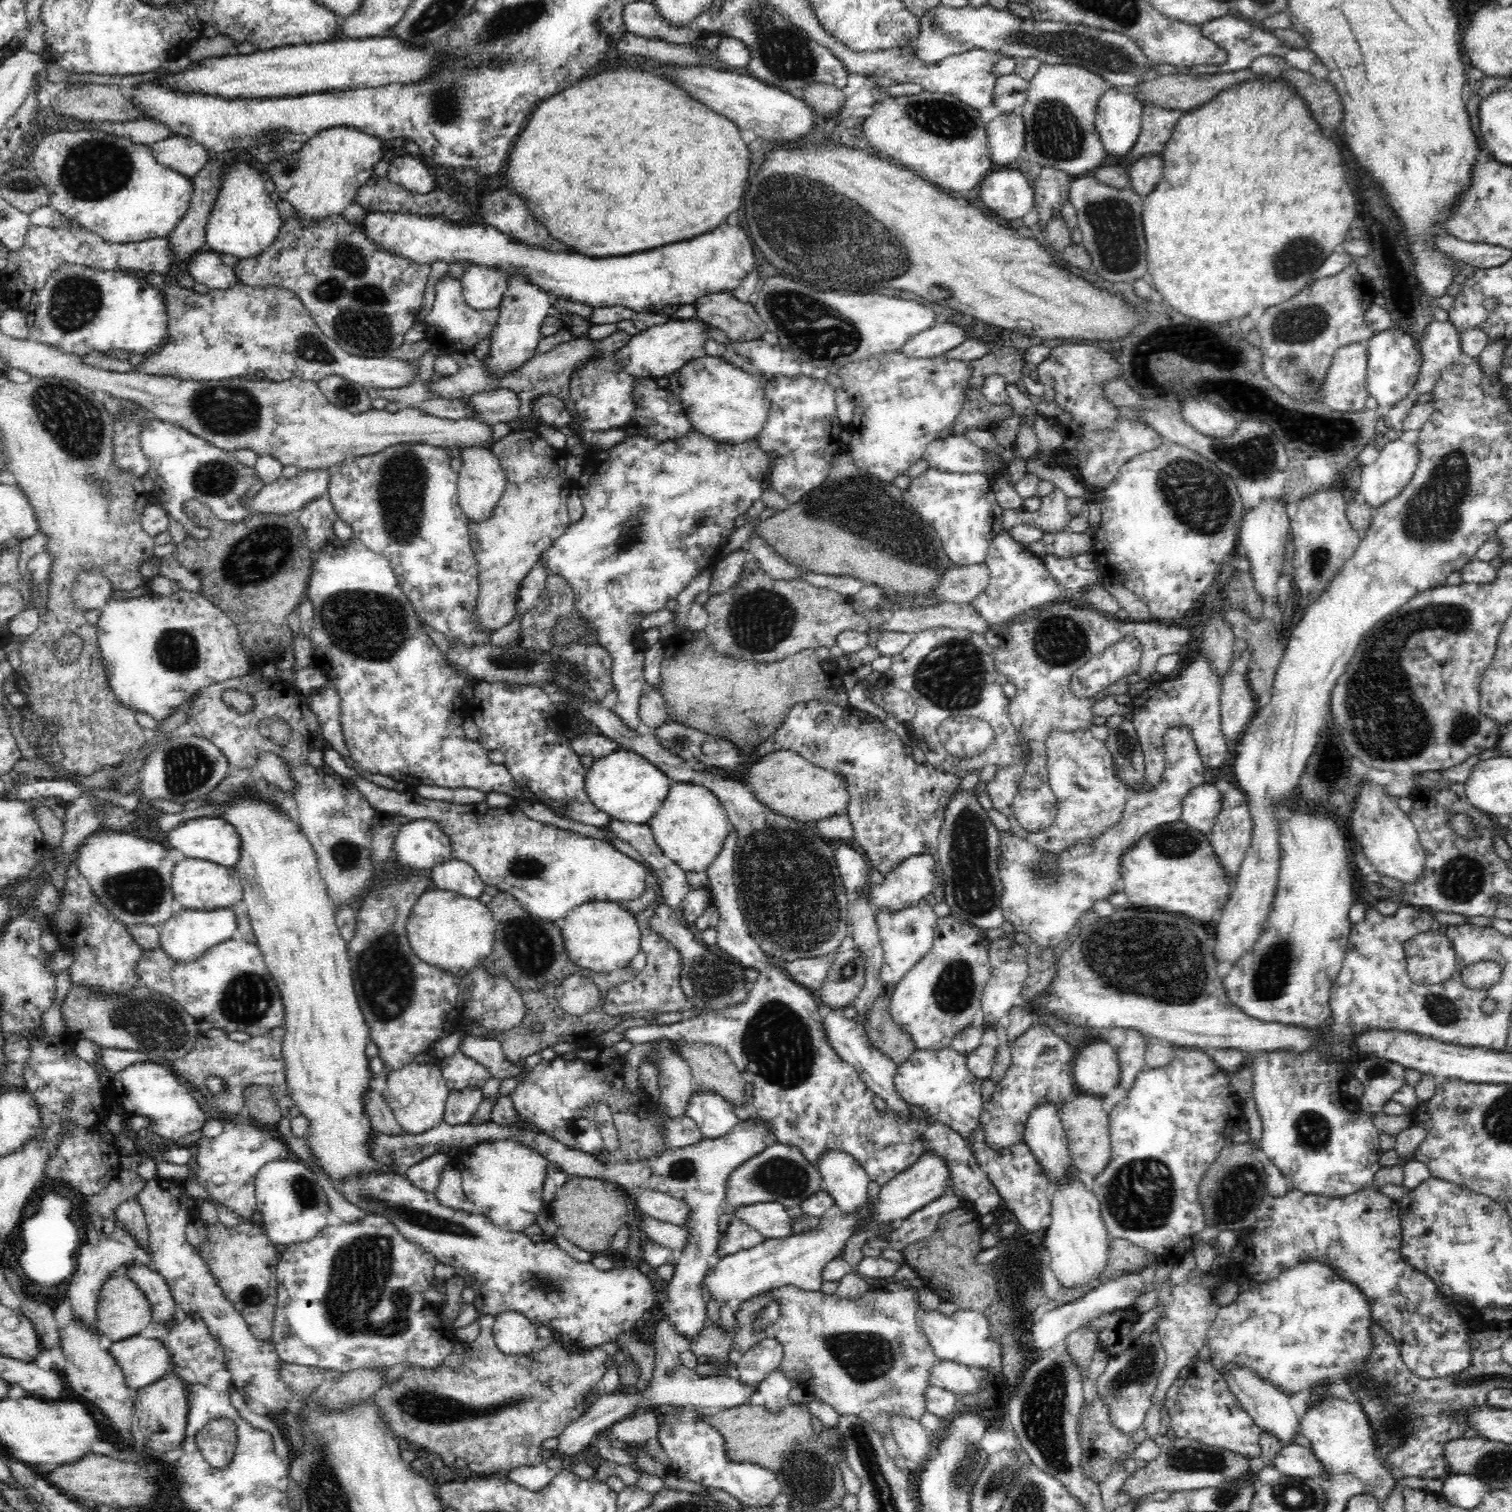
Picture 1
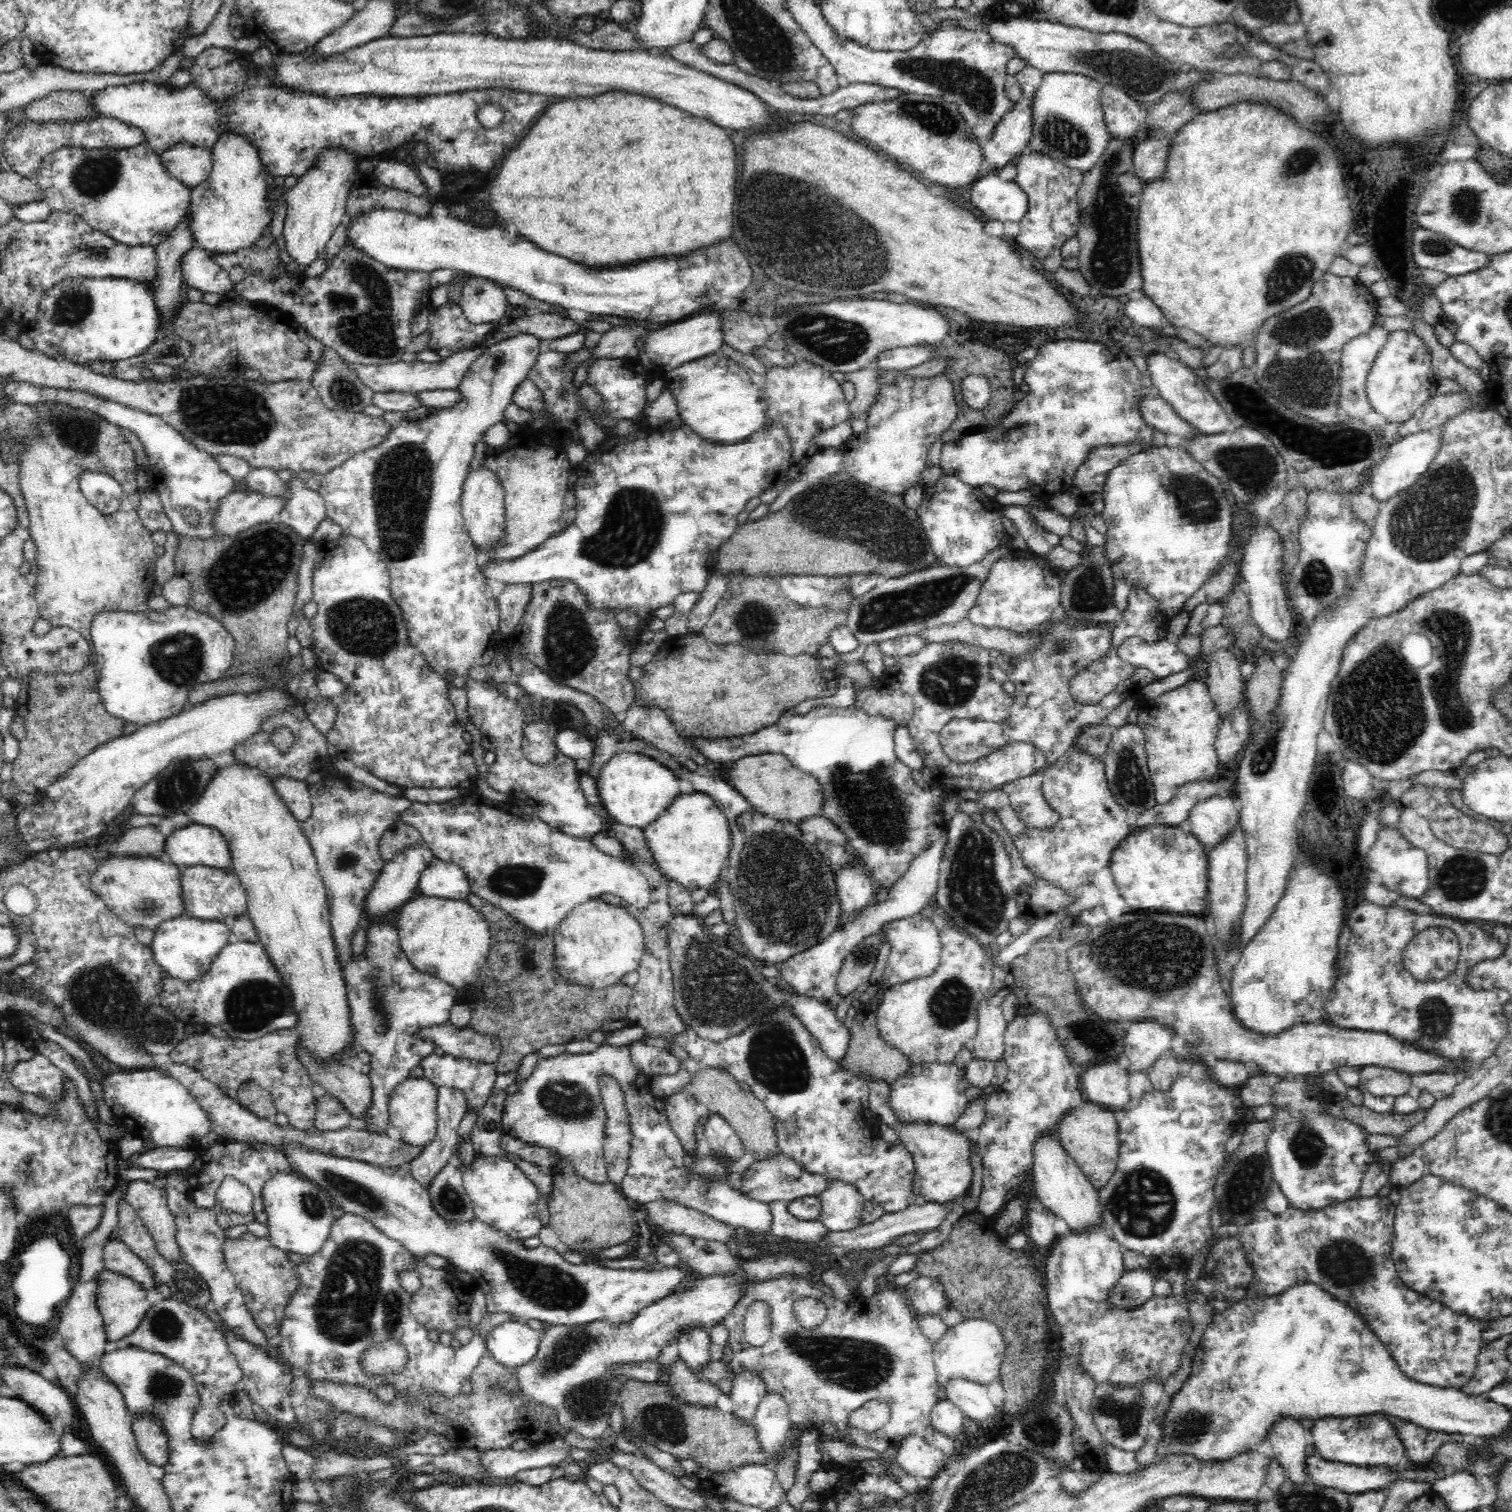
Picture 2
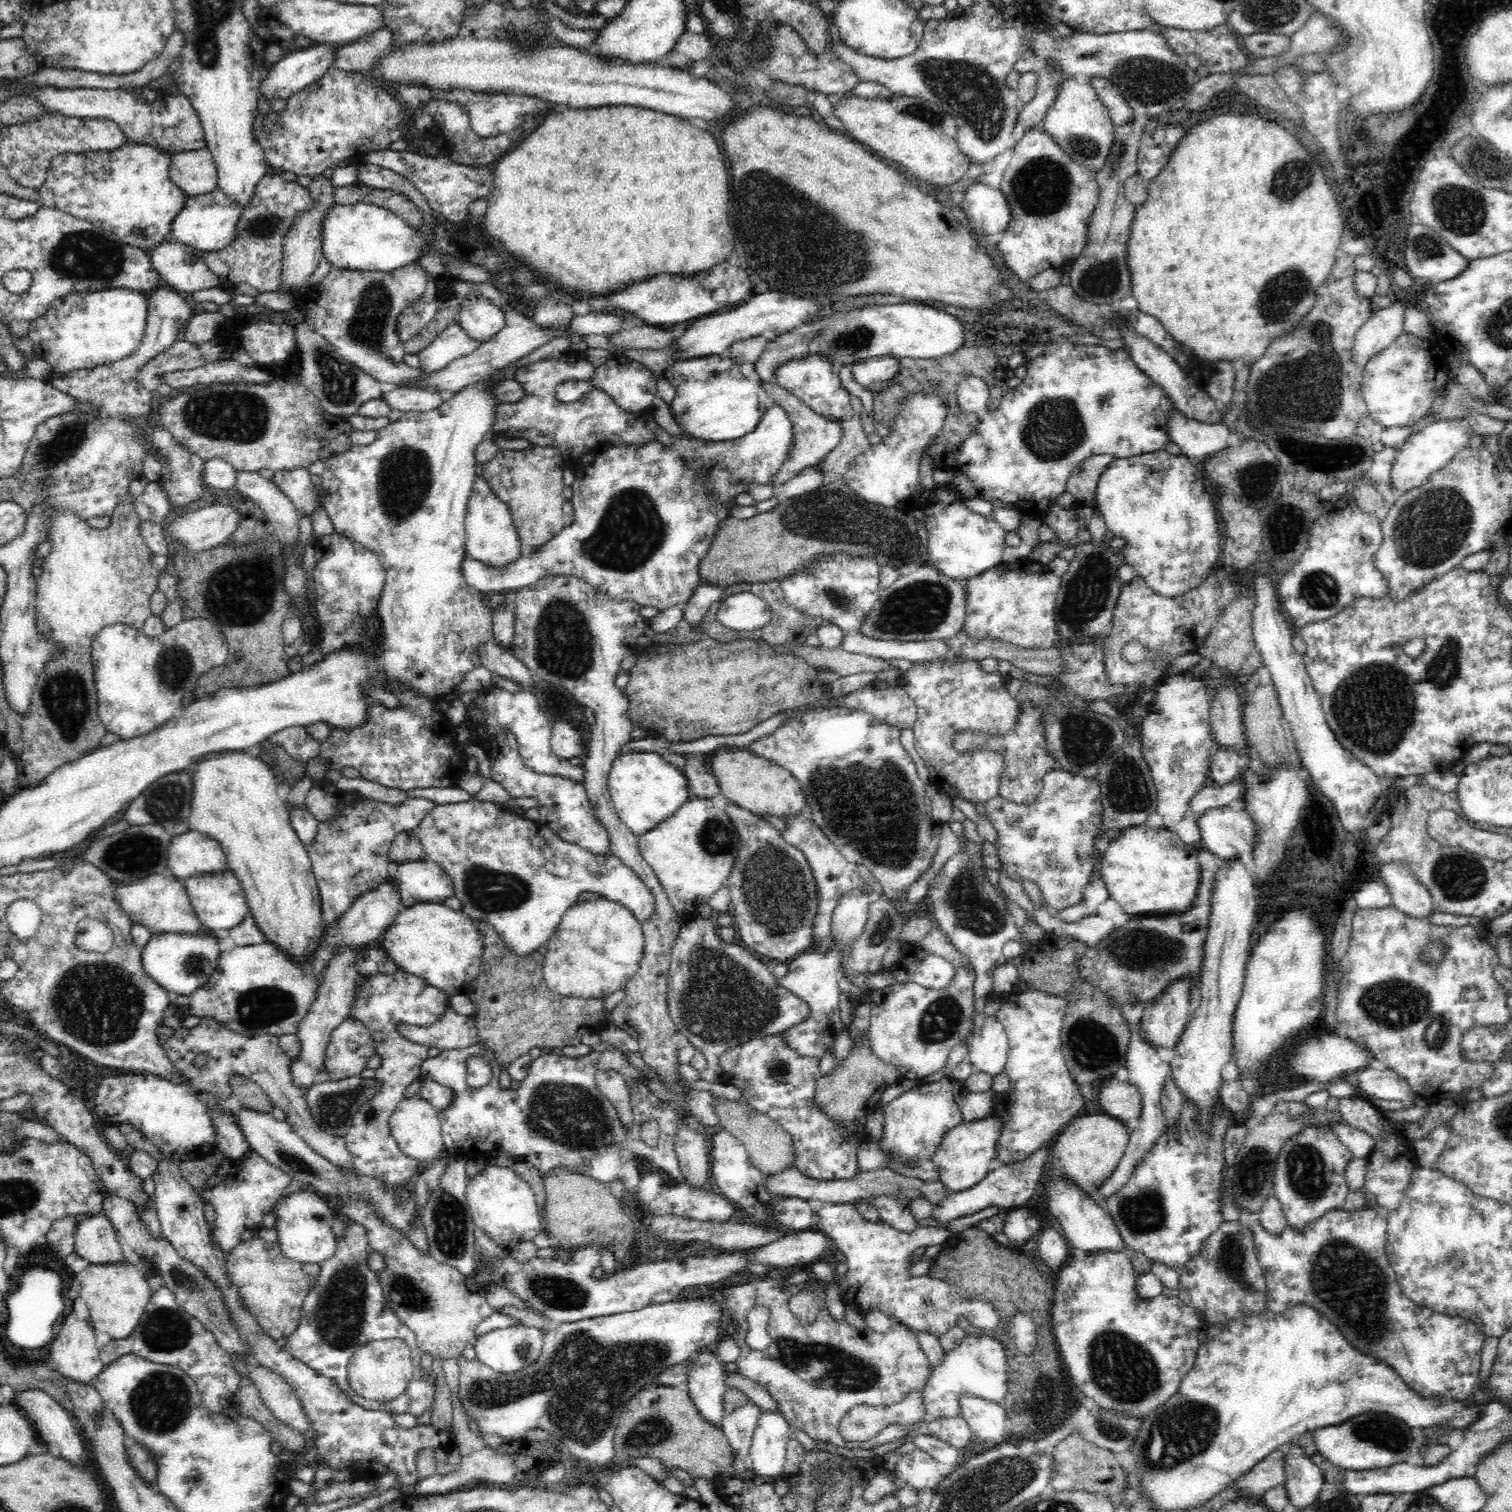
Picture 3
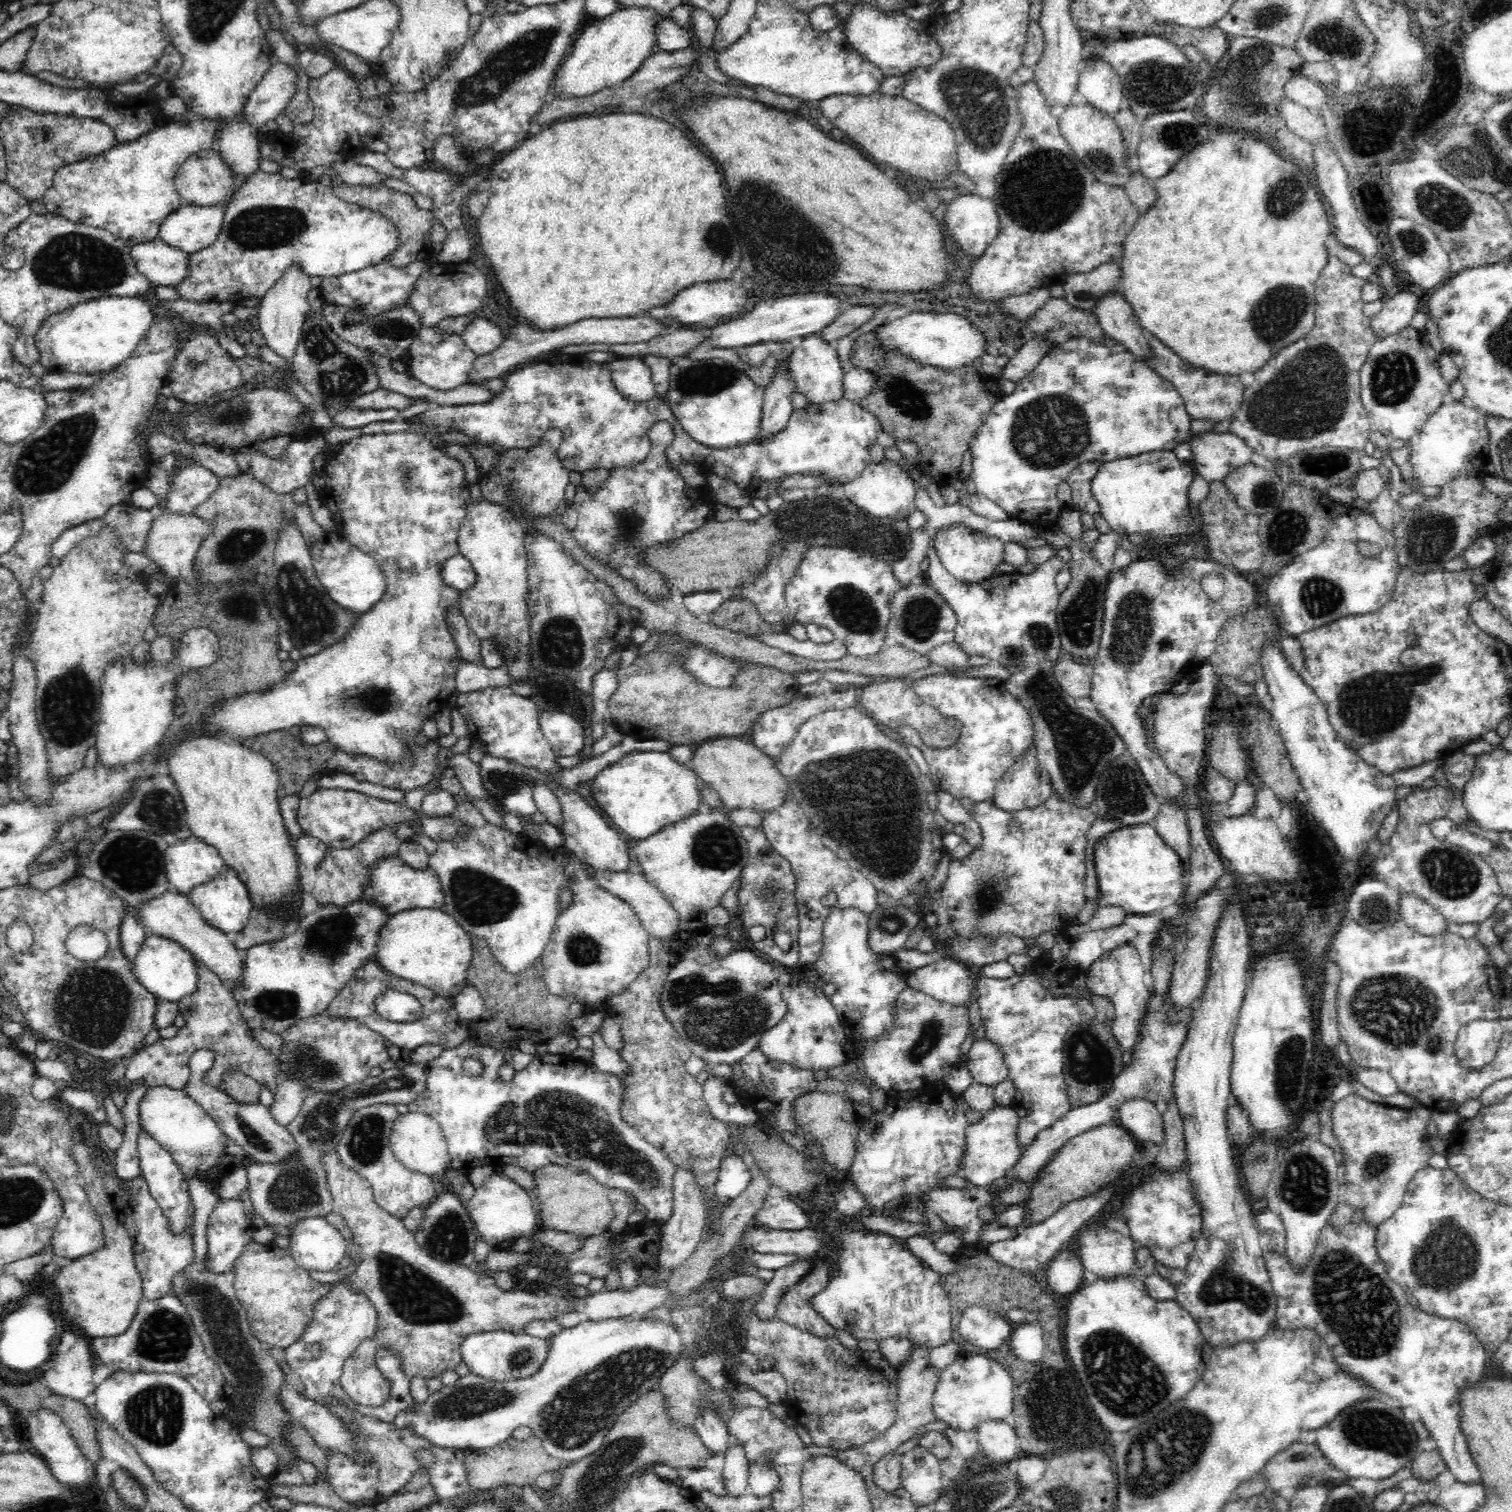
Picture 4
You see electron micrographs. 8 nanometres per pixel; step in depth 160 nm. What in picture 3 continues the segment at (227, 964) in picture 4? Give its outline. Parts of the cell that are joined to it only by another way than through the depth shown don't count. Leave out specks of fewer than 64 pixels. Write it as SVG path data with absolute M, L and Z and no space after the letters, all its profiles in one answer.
M150 874L144 878L132 880L128 884L118 882L115 886L114 901L120 905L121 912L126 913L133 923L149 928L153 934L162 931L190 931L190 933L212 931L209 928L203 928L200 920L197 920L189 901L185 881L176 878L175 875Z

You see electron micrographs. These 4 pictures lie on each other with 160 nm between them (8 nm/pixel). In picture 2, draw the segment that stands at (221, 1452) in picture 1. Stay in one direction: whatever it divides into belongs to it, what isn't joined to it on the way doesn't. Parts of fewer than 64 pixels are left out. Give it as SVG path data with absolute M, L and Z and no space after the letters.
M176 1298L160 1300L152 1306L136 1330L119 1341L109 1341L106 1352L117 1347L140 1346L146 1351L155 1351L171 1358L188 1370L197 1383L201 1405L191 1424L192 1437L209 1445L211 1438L226 1424L226 1415L220 1410L222 1399L233 1398L244 1377L242 1369L228 1348L224 1333L216 1329L212 1318L195 1307L180 1303Z

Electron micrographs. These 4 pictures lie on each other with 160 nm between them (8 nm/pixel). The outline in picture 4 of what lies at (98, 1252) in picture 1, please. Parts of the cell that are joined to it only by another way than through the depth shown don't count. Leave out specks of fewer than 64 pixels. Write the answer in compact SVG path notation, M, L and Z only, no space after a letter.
M77 1337L67 1353L60 1355L57 1361L52 1361L56 1362L56 1366L44 1374L44 1380L48 1386L52 1386L55 1394L83 1402L96 1389L92 1380L95 1370L93 1356L88 1340Z

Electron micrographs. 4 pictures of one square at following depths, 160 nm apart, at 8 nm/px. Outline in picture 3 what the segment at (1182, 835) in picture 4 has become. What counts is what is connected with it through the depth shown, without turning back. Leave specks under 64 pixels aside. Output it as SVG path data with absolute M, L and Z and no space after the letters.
M1172 675L1155 689L1155 698L1148 707L1148 714L1140 719L1143 756L1151 771L1157 791L1157 812L1162 817L1161 829L1172 830L1170 824L1186 818L1190 799L1210 783L1212 751L1215 735L1211 729L1209 714L1211 699L1206 684L1201 679Z

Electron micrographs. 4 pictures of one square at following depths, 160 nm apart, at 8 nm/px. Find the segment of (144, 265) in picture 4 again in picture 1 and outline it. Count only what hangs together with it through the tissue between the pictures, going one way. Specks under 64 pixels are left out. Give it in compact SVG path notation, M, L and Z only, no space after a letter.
M207 249L196 252L183 267L196 283L210 290L227 290L239 282L234 268L224 265L219 253Z

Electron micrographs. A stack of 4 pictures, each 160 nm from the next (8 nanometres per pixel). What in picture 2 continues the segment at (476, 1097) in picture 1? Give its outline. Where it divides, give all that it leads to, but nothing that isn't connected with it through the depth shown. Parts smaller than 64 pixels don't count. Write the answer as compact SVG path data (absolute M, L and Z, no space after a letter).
M439 1086L438 1089L436 1138L428 1146L425 1146L414 1160L409 1162L412 1176L426 1188L430 1186L432 1179L442 1170L443 1166L446 1166L455 1152L454 1147L458 1144L456 1130L458 1130L459 1124L467 1112L466 1095L463 1090L452 1090L447 1086Z

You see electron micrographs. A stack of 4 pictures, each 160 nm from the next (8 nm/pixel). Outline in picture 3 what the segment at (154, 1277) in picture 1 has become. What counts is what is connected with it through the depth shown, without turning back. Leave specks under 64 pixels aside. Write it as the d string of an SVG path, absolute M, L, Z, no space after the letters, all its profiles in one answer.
M80 1215L74 1236L74 1251L94 1265L127 1265L116 1233L106 1215Z

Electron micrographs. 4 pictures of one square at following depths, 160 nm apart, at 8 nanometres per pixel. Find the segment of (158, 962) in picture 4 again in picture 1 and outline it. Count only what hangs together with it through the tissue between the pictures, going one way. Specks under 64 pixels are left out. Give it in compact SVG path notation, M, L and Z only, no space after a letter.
M217 907L212 910L177 910L172 918L157 925L160 933L159 946L178 961L196 959L209 947L237 937L236 915L232 907Z

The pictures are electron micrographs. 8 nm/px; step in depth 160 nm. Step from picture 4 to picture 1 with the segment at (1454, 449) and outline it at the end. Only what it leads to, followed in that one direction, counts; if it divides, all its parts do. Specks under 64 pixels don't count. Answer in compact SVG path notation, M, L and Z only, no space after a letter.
M1397 438L1387 443L1382 452L1378 452L1378 456L1374 462L1359 464L1361 467L1361 480L1358 483L1358 491L1362 492L1364 498L1368 500L1368 505L1377 509L1379 506L1385 505L1391 498L1396 498L1397 494L1408 484L1413 476L1413 472L1417 466L1417 450L1415 443L1405 442Z

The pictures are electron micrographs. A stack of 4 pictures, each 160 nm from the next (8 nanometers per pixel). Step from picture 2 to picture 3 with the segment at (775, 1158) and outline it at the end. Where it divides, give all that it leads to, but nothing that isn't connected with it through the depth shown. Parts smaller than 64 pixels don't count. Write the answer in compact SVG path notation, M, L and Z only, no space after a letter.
M786 1166L777 1173L768 1174L764 1180L765 1188L768 1192L778 1194L780 1197L786 1198L803 1198L809 1202L845 1202L860 1201L862 1197L877 1195L878 1193L904 1193L911 1200L914 1198L926 1198L933 1206L938 1206L944 1198L948 1198L950 1193L947 1192L940 1184L932 1181L924 1181L920 1178L911 1178L902 1175L887 1166L881 1166L865 1173L854 1176L851 1180L828 1180L810 1178L796 1166Z

